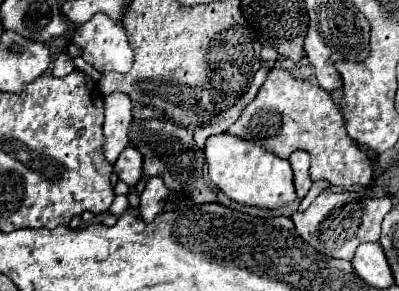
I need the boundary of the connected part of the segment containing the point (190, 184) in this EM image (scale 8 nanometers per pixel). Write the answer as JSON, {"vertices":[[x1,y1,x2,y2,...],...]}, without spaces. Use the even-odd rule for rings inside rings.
{"vertices":[[148,118,146,122,132,120,128,138,130,138,130,144,144,156,144,166,142,166,144,176,160,176,170,190,186,192,198,204,216,200,216,194,204,182,204,176,202,176,204,152,198,148,198,154,196,154,196,144,194,144,192,132,188,132,186,128,176,126,168,120,162,120,162,118]]}

